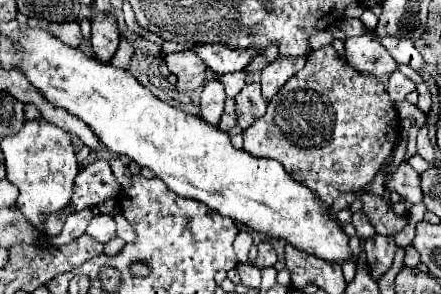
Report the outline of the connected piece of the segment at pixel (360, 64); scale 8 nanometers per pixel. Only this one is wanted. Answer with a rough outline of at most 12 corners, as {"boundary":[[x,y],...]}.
{"boundary":[[371,36],[347,38],[345,58],[355,70],[389,76],[397,62]]}

